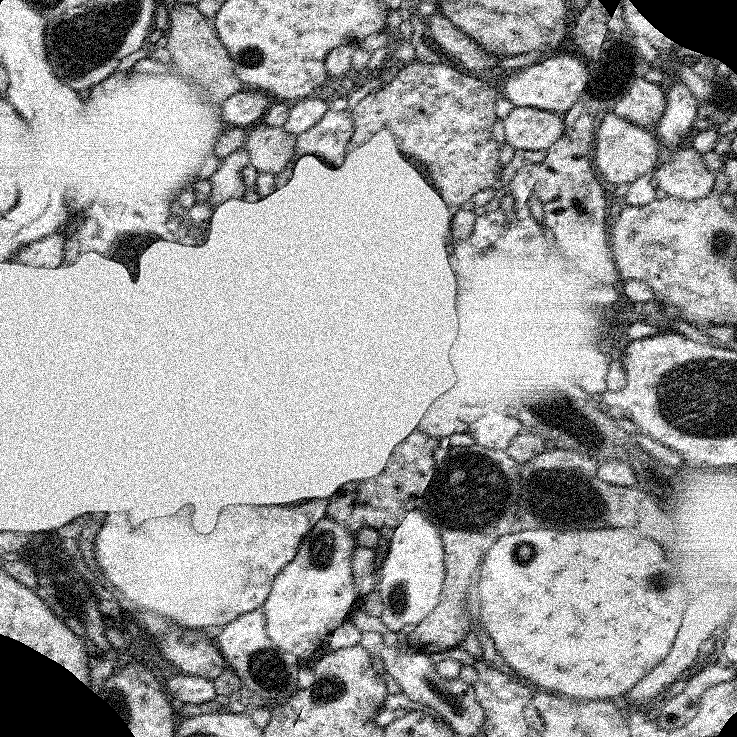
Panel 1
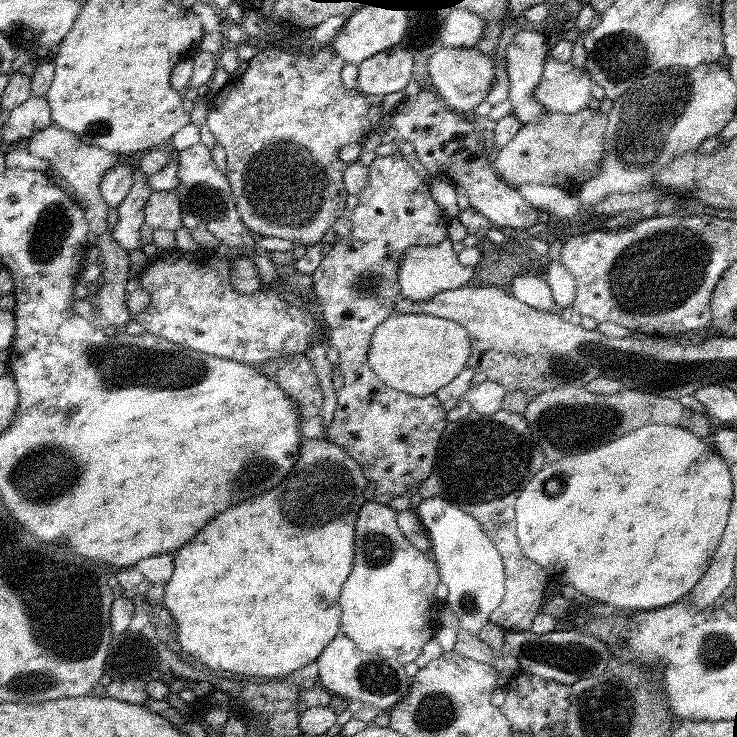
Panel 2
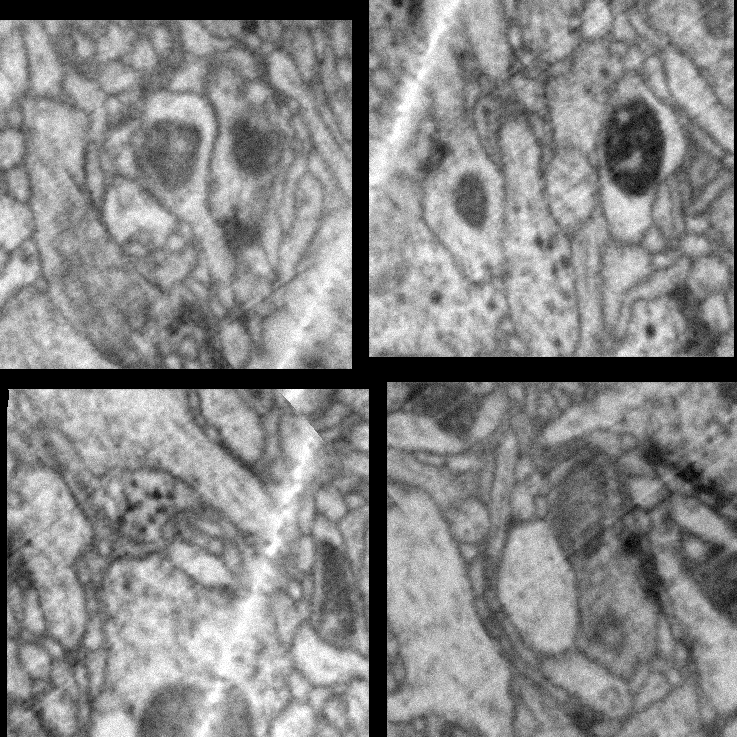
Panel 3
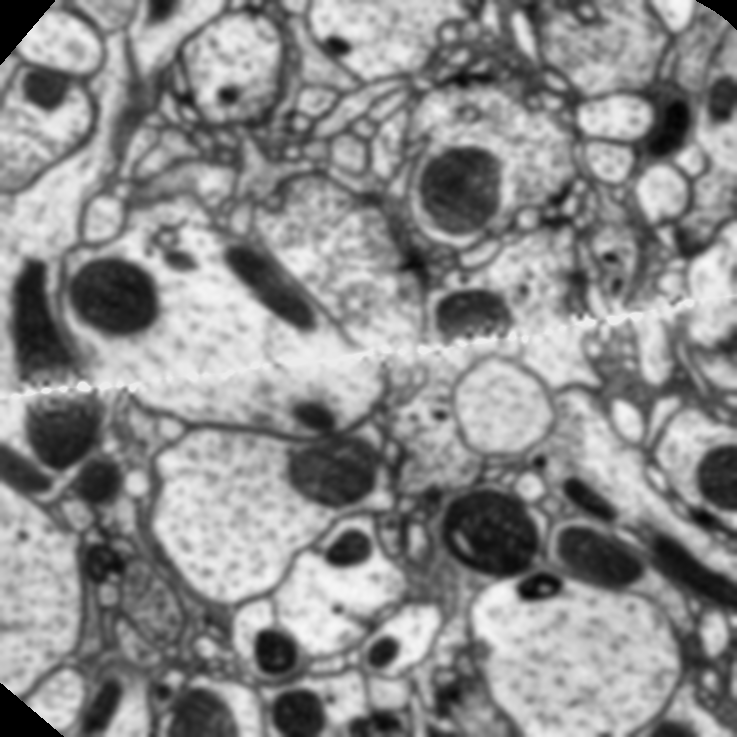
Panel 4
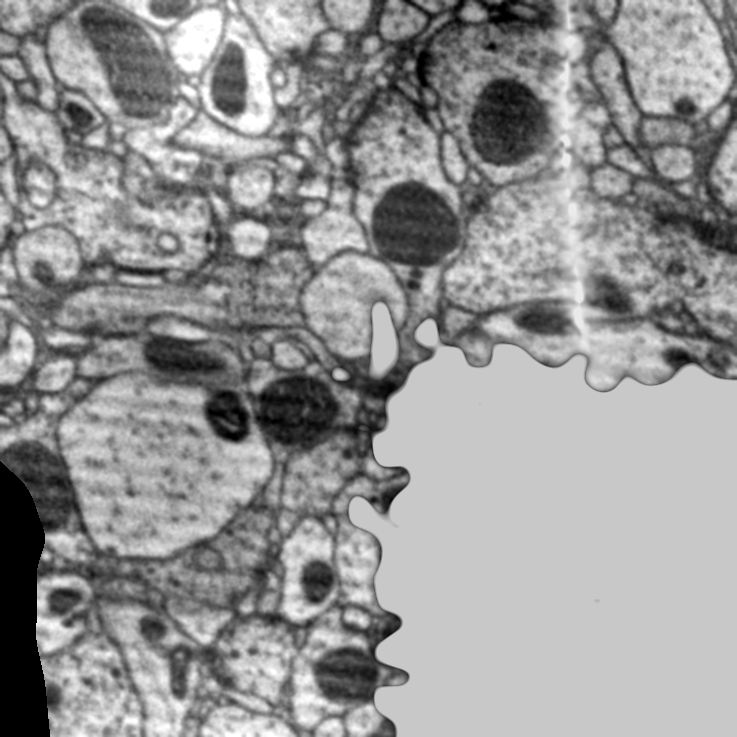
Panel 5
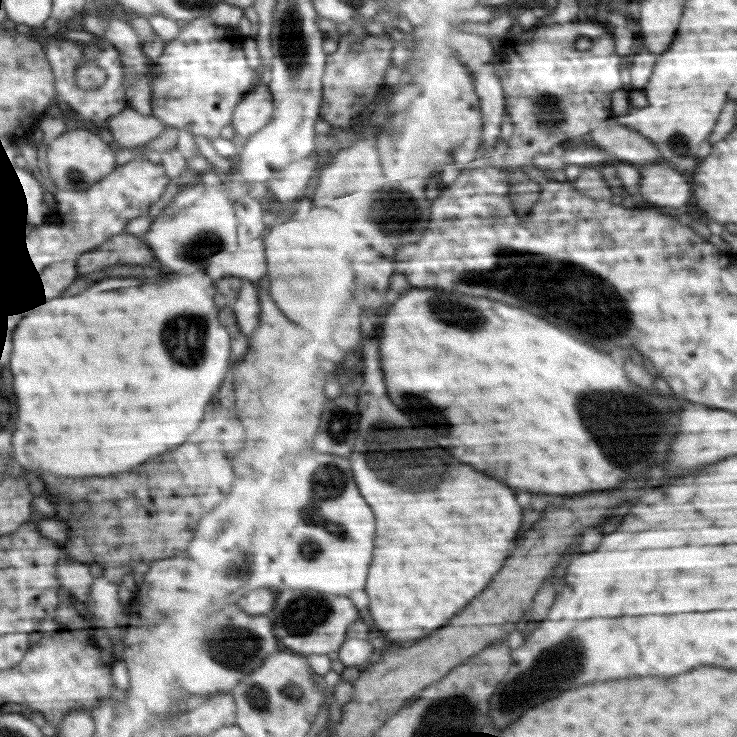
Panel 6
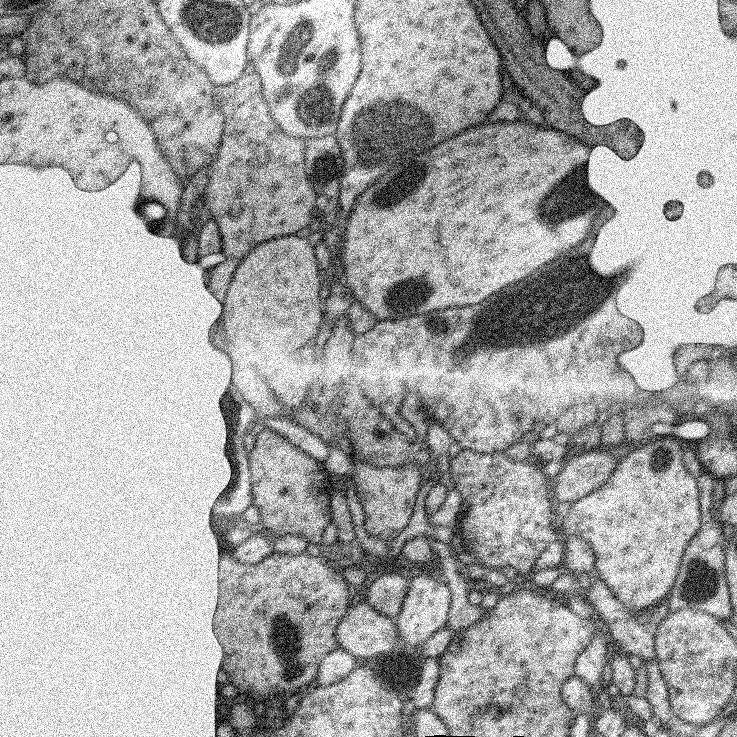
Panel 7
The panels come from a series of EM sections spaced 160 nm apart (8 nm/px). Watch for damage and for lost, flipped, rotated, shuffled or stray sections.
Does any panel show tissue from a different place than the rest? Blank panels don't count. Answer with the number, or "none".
3

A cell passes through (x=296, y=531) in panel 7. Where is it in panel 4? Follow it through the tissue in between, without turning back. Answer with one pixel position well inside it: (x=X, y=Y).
(x=721, y=370)

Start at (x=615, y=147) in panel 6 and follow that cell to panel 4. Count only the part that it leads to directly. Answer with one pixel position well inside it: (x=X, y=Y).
(x=315, y=68)

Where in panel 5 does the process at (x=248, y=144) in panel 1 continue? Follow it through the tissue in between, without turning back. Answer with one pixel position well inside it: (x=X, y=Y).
(x=609, y=182)

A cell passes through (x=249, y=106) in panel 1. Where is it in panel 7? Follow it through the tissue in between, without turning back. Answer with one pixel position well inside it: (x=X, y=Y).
(x=641, y=425)

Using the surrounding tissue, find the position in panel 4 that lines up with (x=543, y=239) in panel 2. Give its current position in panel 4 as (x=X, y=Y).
(x=665, y=384)

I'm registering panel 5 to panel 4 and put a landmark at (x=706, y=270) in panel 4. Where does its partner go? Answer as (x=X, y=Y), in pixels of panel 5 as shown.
(x=257, y=51)

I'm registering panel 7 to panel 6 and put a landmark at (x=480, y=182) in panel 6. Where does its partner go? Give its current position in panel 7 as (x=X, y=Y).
(x=464, y=419)

